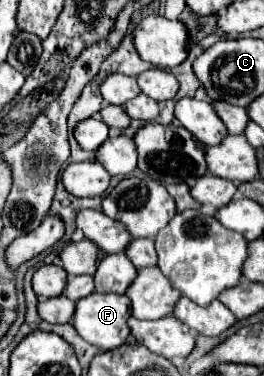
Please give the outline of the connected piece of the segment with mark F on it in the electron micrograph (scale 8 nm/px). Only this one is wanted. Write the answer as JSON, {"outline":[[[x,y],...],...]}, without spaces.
{"outline":[[[90,294],[88,298],[78,300],[76,304],[76,314],[72,318],[72,326],[78,330],[78,334],[94,344],[100,350],[114,350],[122,344],[126,344],[128,336],[130,336],[130,328],[128,328],[128,318],[130,318],[130,300],[126,296],[120,294]]]}

